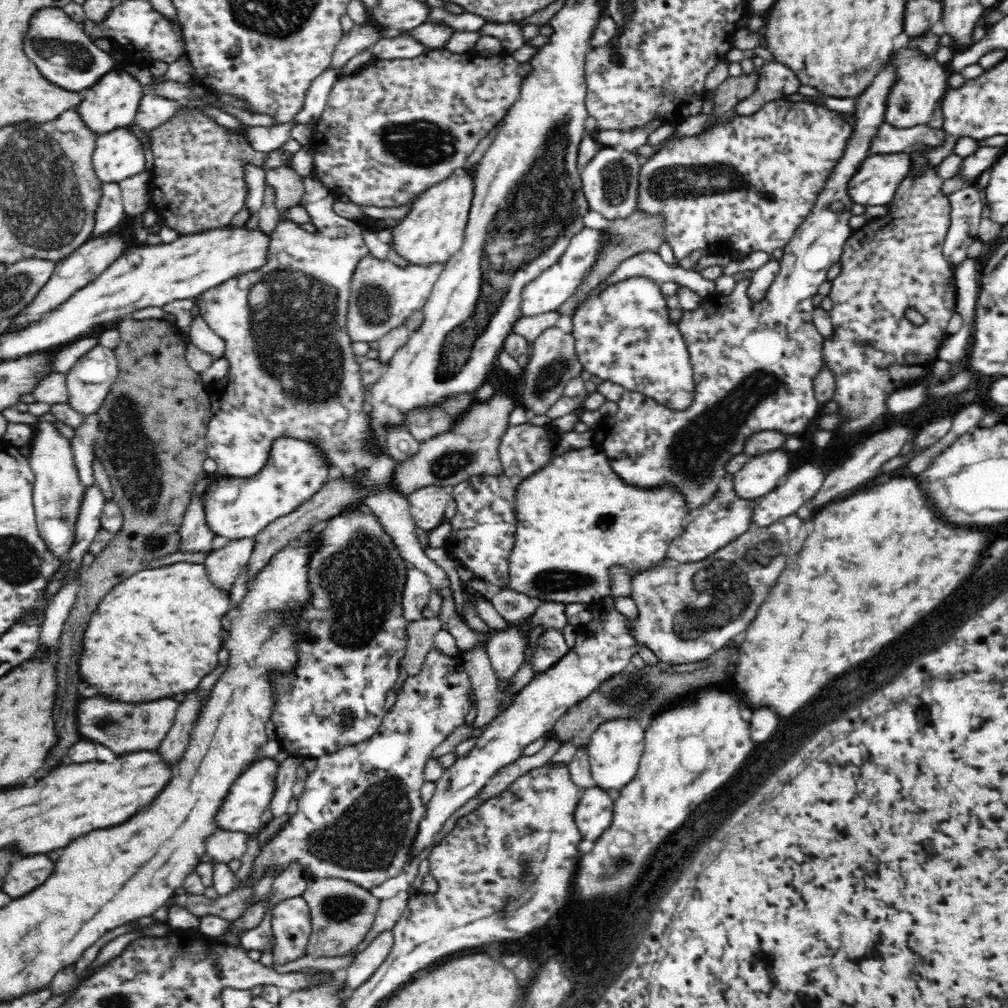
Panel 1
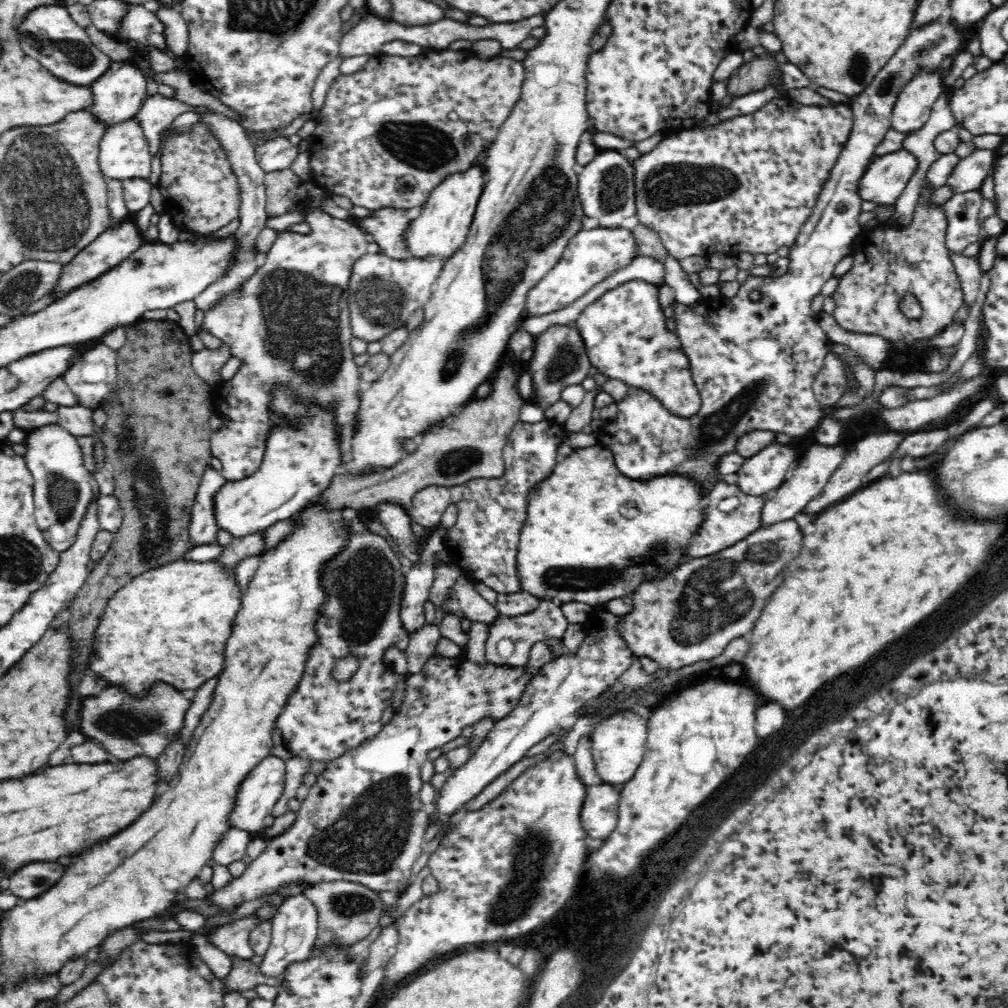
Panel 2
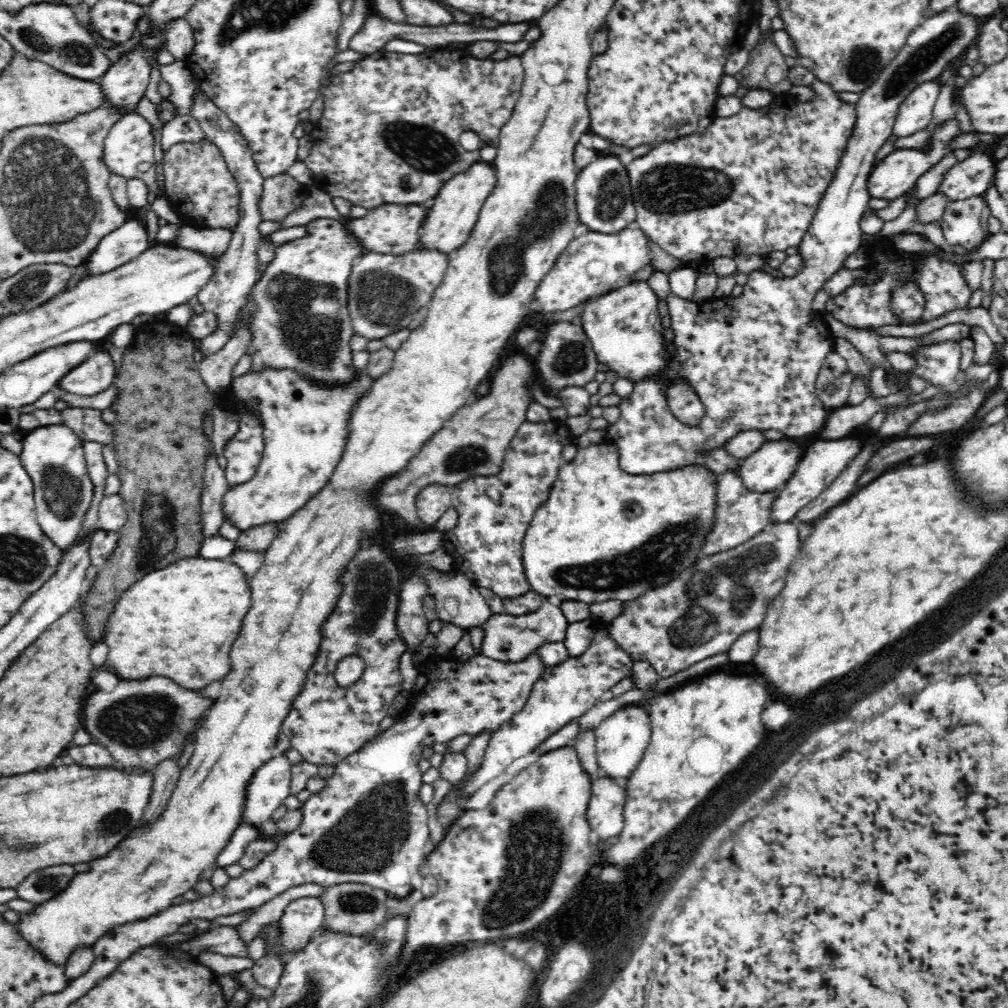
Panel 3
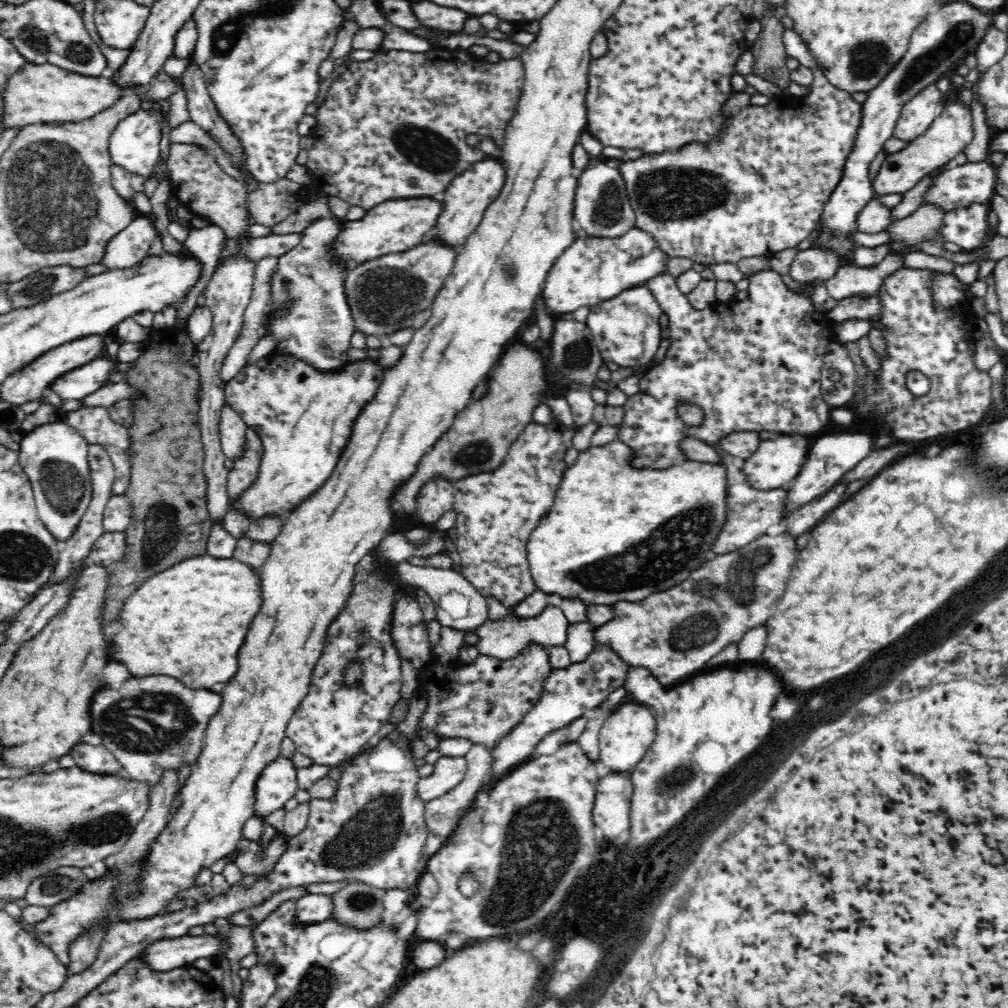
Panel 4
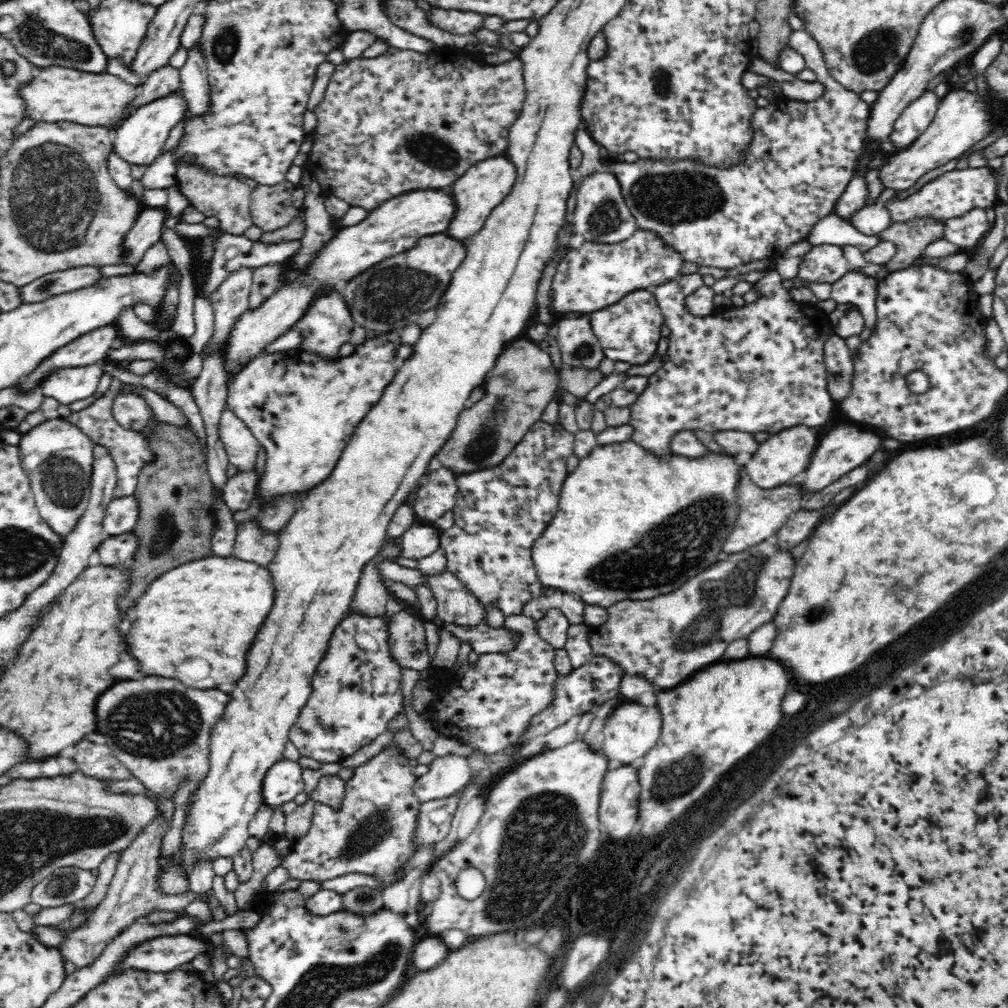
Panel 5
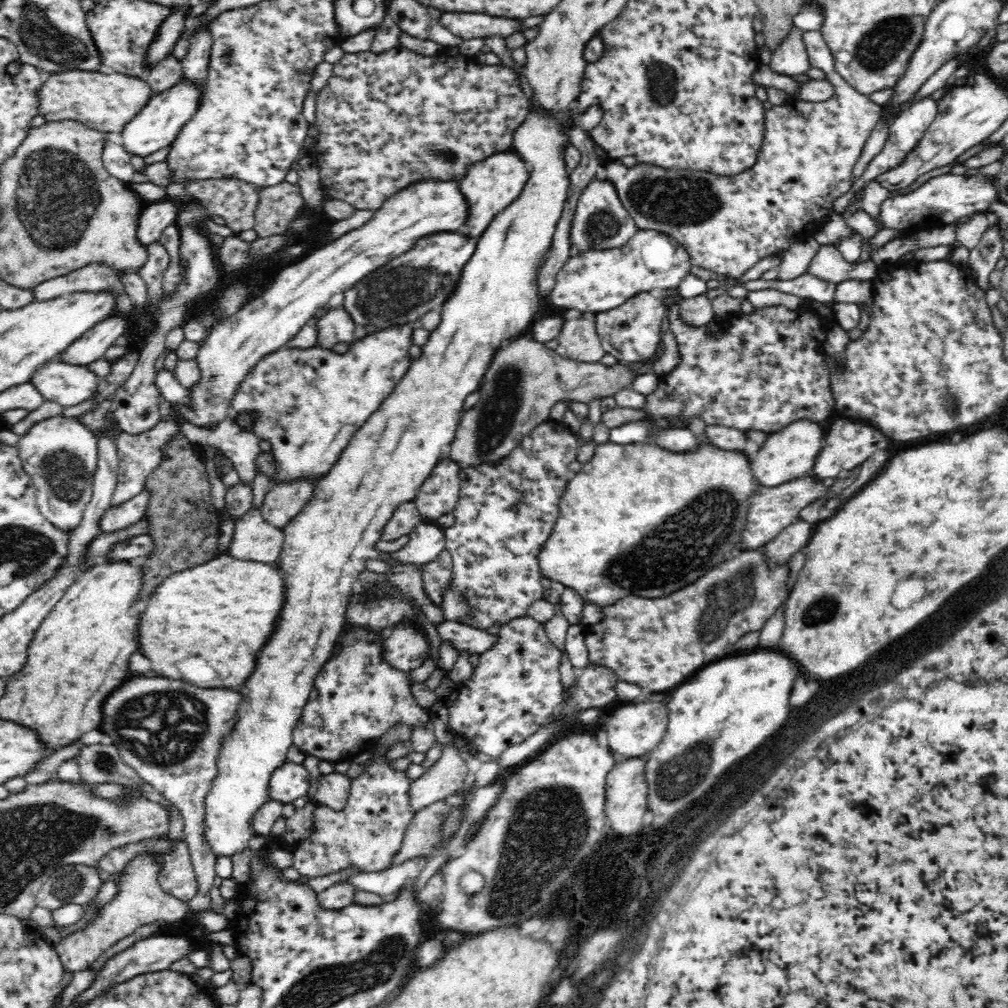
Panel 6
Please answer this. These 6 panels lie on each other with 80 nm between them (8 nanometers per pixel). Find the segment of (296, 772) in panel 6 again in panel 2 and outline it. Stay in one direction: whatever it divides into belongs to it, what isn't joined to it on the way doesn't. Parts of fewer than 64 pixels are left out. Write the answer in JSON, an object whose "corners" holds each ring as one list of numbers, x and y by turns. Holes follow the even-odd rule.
{"corners":[[275,755,264,758,254,770,250,771,248,778,244,779,240,790,238,790,237,799,235,800,234,810,229,814,231,826,241,828,248,832,256,832,265,828,263,820,266,816,271,815,274,805,284,796,286,788,286,763]]}

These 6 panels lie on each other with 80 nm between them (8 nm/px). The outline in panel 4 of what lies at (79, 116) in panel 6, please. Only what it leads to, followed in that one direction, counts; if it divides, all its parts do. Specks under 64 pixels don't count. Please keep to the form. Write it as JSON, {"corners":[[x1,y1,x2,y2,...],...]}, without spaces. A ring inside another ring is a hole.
{"corners":[[30,63,9,78,3,92,5,111,2,122,6,129,40,123,80,122,114,106,124,96,124,91,125,88,116,84,108,73,84,76,50,63]]}

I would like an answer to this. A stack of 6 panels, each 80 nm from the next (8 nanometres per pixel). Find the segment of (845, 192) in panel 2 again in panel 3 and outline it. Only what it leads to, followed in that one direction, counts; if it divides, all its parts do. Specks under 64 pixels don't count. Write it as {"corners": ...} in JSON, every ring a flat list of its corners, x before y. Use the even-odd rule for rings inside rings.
{"corners":[[957,7,952,8,952,12,947,10,942,10,942,12,929,14,927,19,919,24,915,30,910,34,909,38,906,41,906,44,902,47,902,50,899,52,899,55,894,58,893,61,890,61,885,69,881,72,881,75,877,78,876,81,872,83,872,86,869,86,865,91,860,93,859,99,855,103,855,115,857,116,853,133,846,145,845,152,842,155,841,161,839,162,838,168,836,169,835,177,832,179,832,182,828,185,820,204,818,205,817,213,814,215,813,221,809,226,809,229,806,231,806,236,802,238,802,243,800,246,800,256,804,257,806,261,806,268,796,276,796,278,778,278,780,274,769,274,765,273,763,270,758,270,757,272,752,272,749,274,748,283,743,286,743,292,738,298,728,297,722,299,708,300,702,306,698,306,692,301,682,299,678,297,670,286,670,279,668,279,668,274,656,271,650,276,645,282,648,283,648,286,658,294,659,301,664,301,668,306,668,311,671,319,671,329,674,333,674,339,670,344,670,358,666,362,665,370,656,377,647,377,642,381,636,381,634,384,633,393,630,396,623,397,621,403,619,404,621,413,618,422,609,425,607,429,607,438,606,442,615,444,620,451,620,466,622,470,625,470,628,474,654,474,661,473,666,470,674,468,682,468,682,466,688,466,688,464,696,464,697,456,700,452,706,452,706,450,720,449,722,444,726,442,729,438,732,438,734,434,741,433,746,430,779,430,784,434,785,437,802,437,806,435,817,435,820,430,823,428,826,422,826,416,828,416,828,408,825,404,818,398,815,384,817,382,818,374,822,369,823,362,825,358,833,349,834,341,836,338,830,338,830,329,827,327,827,322,814,322,818,320,818,316,814,316,814,310,812,300,814,300,816,292,822,289,824,283,826,283,838,268,843,266,844,260,850,256,854,251,858,250,861,245,862,229,860,229,860,220,862,214,866,212,868,208,868,202,870,202,871,196,868,190,868,179,872,169,874,167,875,156,880,150,881,146,886,144,886,141,893,136,893,126,896,120,896,115,898,109,904,99,919,85,928,81,938,80,940,74,948,67,951,67,952,63,960,60,964,57,966,50,971,46,974,46,974,41,978,36,980,36,981,26,985,21,984,18,978,16,972,16,971,14,966,14,961,12],[672,382,683,382,694,389,694,393,700,397,700,401,705,408,705,415,702,417,702,420,696,426,688,426,680,422,676,417,673,416,671,410,669,409,667,403,667,386]]}

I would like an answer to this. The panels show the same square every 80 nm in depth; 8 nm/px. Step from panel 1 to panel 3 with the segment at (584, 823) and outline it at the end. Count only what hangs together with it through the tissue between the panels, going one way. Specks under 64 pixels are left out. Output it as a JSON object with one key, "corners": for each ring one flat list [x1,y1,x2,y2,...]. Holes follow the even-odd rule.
{"corners":[[609,776,593,780,587,819,600,838,619,836,624,828,625,782]]}

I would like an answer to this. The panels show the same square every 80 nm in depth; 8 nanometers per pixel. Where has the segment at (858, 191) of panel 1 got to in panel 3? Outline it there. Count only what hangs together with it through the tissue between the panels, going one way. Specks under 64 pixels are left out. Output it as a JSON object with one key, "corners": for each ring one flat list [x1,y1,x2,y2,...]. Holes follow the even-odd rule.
{"corners":[[955,114,952,118,940,122,930,134,930,142,924,148,906,148,894,149,894,152,885,156,875,167,873,167,868,179,868,190,871,198,886,198,886,200,894,200,898,196,902,196,909,192,914,186,916,180,920,178,930,168,936,166,946,155,956,151,951,144,953,140,963,135,960,123,956,119]]}

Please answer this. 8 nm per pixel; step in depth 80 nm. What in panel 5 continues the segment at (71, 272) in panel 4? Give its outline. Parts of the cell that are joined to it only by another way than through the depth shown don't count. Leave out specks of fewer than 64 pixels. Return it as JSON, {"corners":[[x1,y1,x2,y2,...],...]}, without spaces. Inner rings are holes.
{"corners":[[82,266,42,276,20,289,24,303,38,303,52,296,94,286,102,280,108,280,108,277,101,273,100,267]]}

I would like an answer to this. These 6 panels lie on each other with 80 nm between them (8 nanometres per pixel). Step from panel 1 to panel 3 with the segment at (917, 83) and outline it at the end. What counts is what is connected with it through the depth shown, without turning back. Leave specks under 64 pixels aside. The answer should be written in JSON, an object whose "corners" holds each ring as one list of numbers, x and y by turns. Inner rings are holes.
{"corners":[[938,80,919,84,900,105,893,126,893,136,912,136,931,123,940,89]]}

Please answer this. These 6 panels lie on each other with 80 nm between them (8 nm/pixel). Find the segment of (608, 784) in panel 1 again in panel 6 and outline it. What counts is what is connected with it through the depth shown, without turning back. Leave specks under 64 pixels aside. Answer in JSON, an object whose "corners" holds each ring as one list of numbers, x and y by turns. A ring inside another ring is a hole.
{"corners":[[644,701,637,704,628,702,613,711,613,715,604,722,610,750,613,750,613,753,619,758,626,759,634,758,634,756,646,756,651,750,658,747,668,728,668,722,670,722,667,704,668,702,664,701]]}

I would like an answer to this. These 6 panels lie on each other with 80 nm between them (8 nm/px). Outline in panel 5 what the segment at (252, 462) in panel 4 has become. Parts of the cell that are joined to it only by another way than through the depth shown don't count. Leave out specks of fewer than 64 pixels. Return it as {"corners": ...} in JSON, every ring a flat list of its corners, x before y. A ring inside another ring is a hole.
{"corners":[[254,470,238,472,227,480,223,486,223,498,233,514,250,508,258,483,258,475]]}

